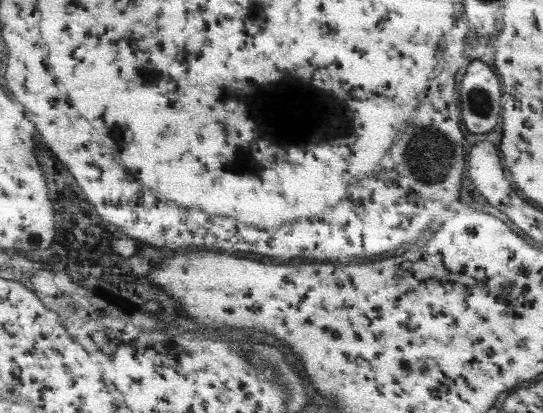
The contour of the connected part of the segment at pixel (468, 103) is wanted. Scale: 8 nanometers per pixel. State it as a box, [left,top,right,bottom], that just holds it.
[460,60,500,134]

